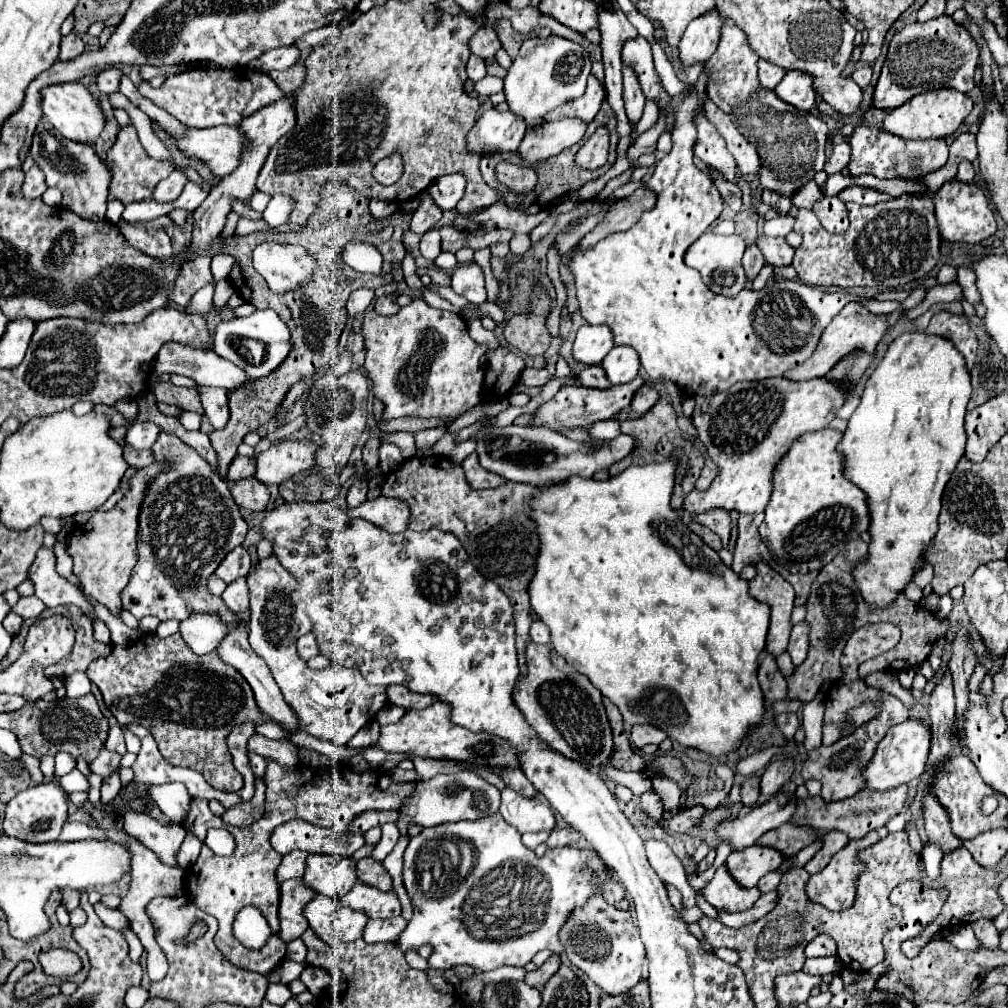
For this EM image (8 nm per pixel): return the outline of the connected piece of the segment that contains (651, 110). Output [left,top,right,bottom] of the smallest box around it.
[632,101,658,139]

